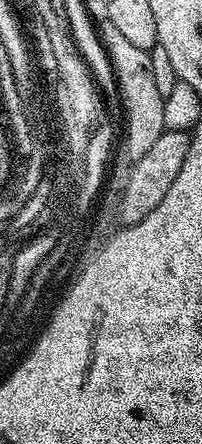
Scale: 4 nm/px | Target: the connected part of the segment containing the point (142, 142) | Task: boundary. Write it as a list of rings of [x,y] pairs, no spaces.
[[[107,19],[101,20],[98,25],[98,36],[104,49],[108,53],[108,59],[112,62],[112,70],[116,76],[116,91],[120,98],[120,109],[124,113],[124,149],[128,152],[129,162],[135,163],[150,151],[150,147],[158,140],[158,135],[164,133],[164,97],[158,95],[158,86],[154,79],[154,67],[150,64],[150,52],[142,47],[134,47],[114,28],[114,23]]]

